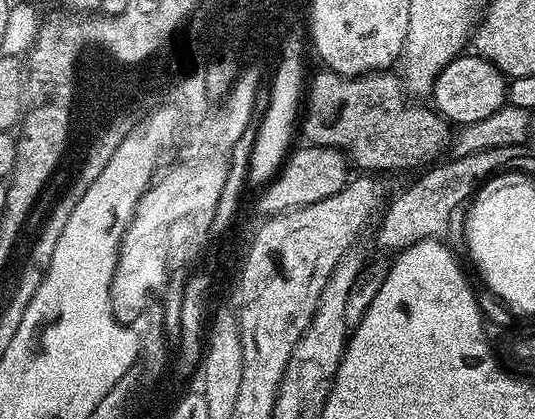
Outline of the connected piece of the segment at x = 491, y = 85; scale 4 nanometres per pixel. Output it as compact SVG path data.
M459 55L447 63L444 71L440 71L440 75L434 80L432 94L433 108L458 127L488 119L488 115L492 115L508 101L508 81L504 74L483 57L466 56Z

